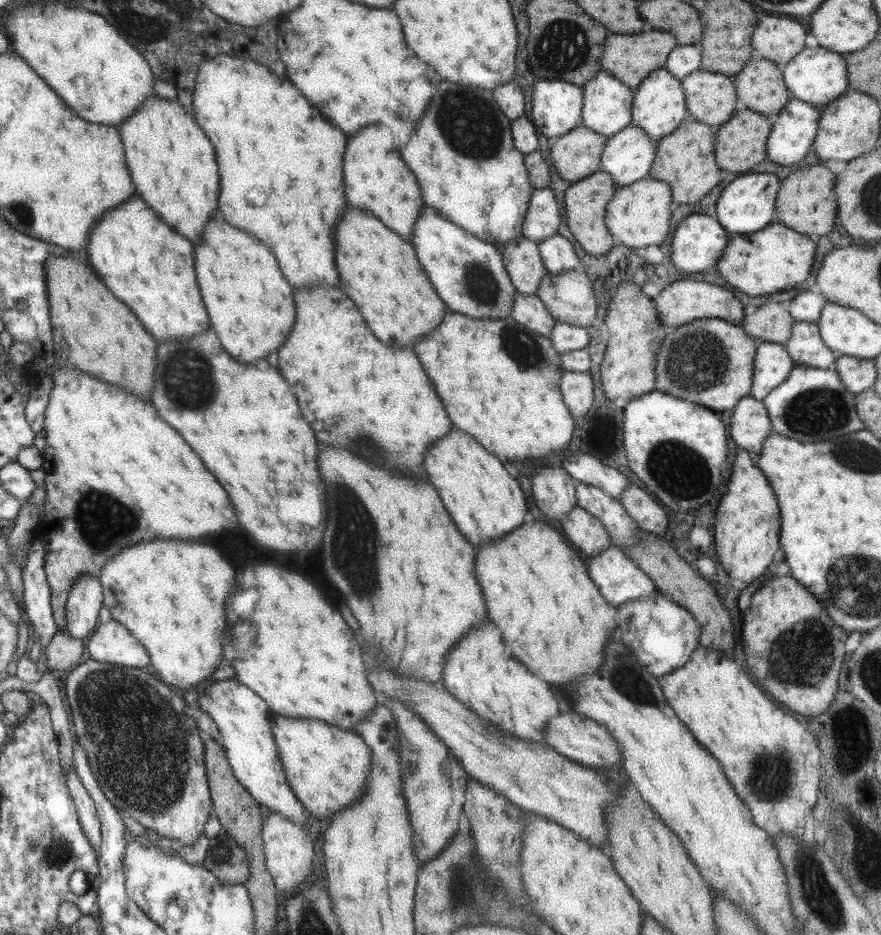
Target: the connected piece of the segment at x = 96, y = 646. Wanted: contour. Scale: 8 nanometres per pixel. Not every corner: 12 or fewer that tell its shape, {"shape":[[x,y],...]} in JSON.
{"shape":[[113,619],[85,650],[97,662],[149,669],[142,644]]}

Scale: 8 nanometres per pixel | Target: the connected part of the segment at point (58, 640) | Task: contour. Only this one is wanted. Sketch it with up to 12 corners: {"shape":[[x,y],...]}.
{"shape":[[65,628],[42,651],[46,670],[69,672],[79,665],[83,644]]}

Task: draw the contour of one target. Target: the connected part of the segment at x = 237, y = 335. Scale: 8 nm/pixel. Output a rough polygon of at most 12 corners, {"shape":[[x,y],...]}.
{"shape":[[215,218],[194,246],[223,350],[253,364],[295,322],[269,248]]}

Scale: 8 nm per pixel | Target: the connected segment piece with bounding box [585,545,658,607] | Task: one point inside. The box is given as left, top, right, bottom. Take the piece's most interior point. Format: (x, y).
(619, 580)

